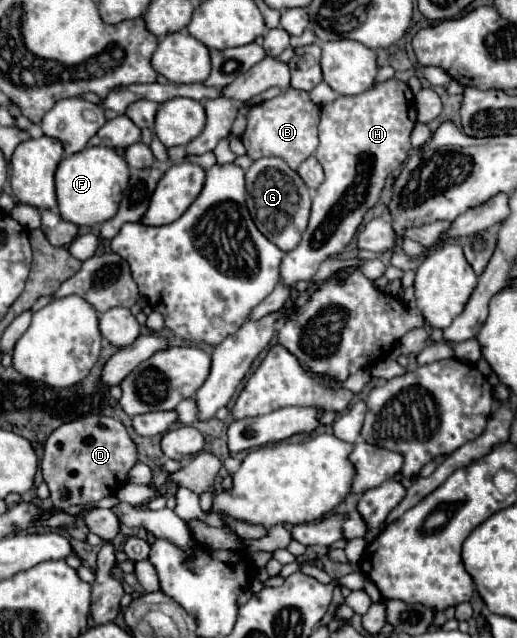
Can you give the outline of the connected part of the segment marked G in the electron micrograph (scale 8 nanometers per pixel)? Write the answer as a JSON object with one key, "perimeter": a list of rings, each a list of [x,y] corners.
{"perimeter":[[[279,156],[255,160],[251,168],[245,172],[245,184],[247,184],[247,208],[259,232],[265,238],[269,238],[275,246],[279,246],[283,252],[293,250],[301,242],[301,234],[305,232],[309,222],[311,196],[307,184]]]}

